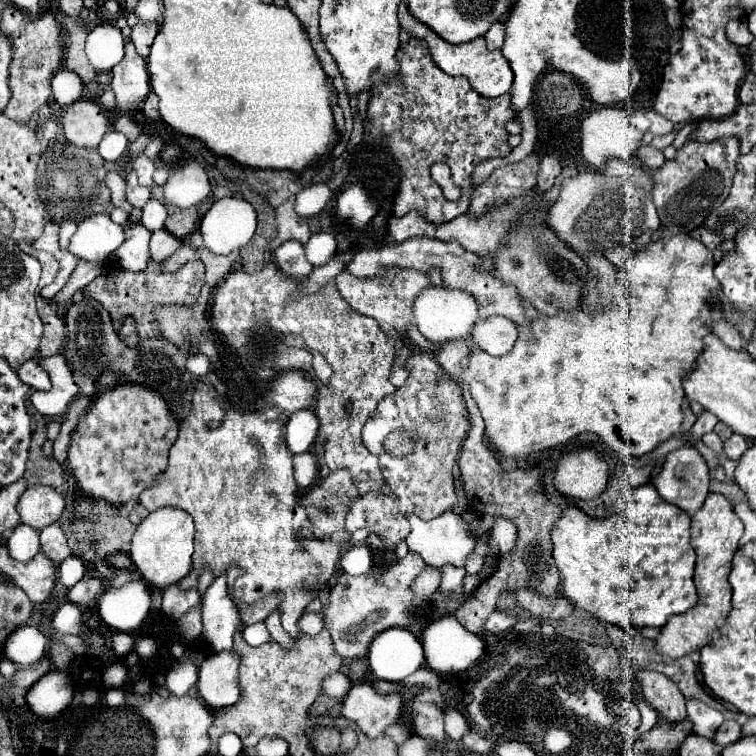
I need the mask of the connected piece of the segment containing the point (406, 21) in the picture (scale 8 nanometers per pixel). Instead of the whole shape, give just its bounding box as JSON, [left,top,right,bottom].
[397,1,513,97]

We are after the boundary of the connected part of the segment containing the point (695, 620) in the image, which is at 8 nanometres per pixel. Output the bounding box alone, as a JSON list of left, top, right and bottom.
[655,493,743,659]

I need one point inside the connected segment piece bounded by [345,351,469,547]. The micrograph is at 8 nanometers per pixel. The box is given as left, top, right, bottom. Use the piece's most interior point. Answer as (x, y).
(432, 411)

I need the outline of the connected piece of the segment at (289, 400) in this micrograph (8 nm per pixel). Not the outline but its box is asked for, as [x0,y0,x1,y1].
[139,371,355,639]

